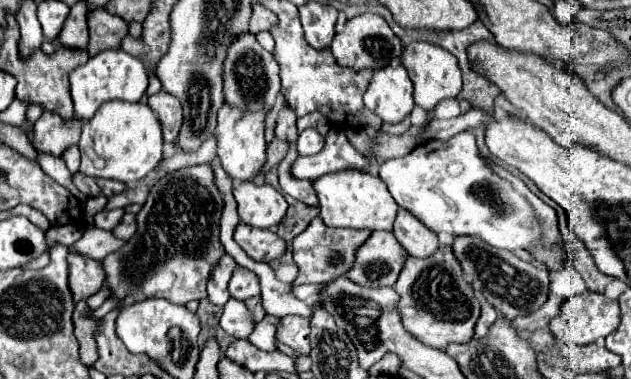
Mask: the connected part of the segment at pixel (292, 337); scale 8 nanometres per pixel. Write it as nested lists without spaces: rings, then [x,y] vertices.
[[[284,316],[278,324],[278,340],[282,344],[288,344],[298,354],[310,354],[310,320],[302,316]]]

